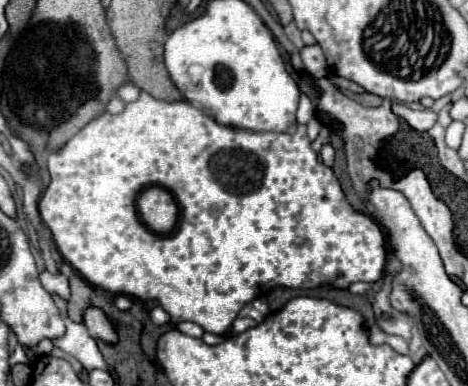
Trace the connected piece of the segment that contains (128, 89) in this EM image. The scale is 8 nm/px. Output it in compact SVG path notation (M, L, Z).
M124 84L124 86L118 88L116 96L118 96L120 100L124 100L124 102L134 102L134 100L140 96L140 90L138 90L134 84Z

